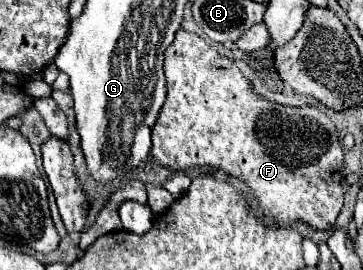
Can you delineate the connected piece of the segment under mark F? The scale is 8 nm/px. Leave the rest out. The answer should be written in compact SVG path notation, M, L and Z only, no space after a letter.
M178 30L174 42L168 46L164 74L168 96L152 130L152 158L156 162L170 172L212 166L230 178L238 178L252 190L262 216L274 224L292 226L294 222L306 222L314 230L334 226L344 202L344 146L338 142L338 130L328 114L314 106L294 108L258 96L234 60L222 56L202 36L186 30Z

